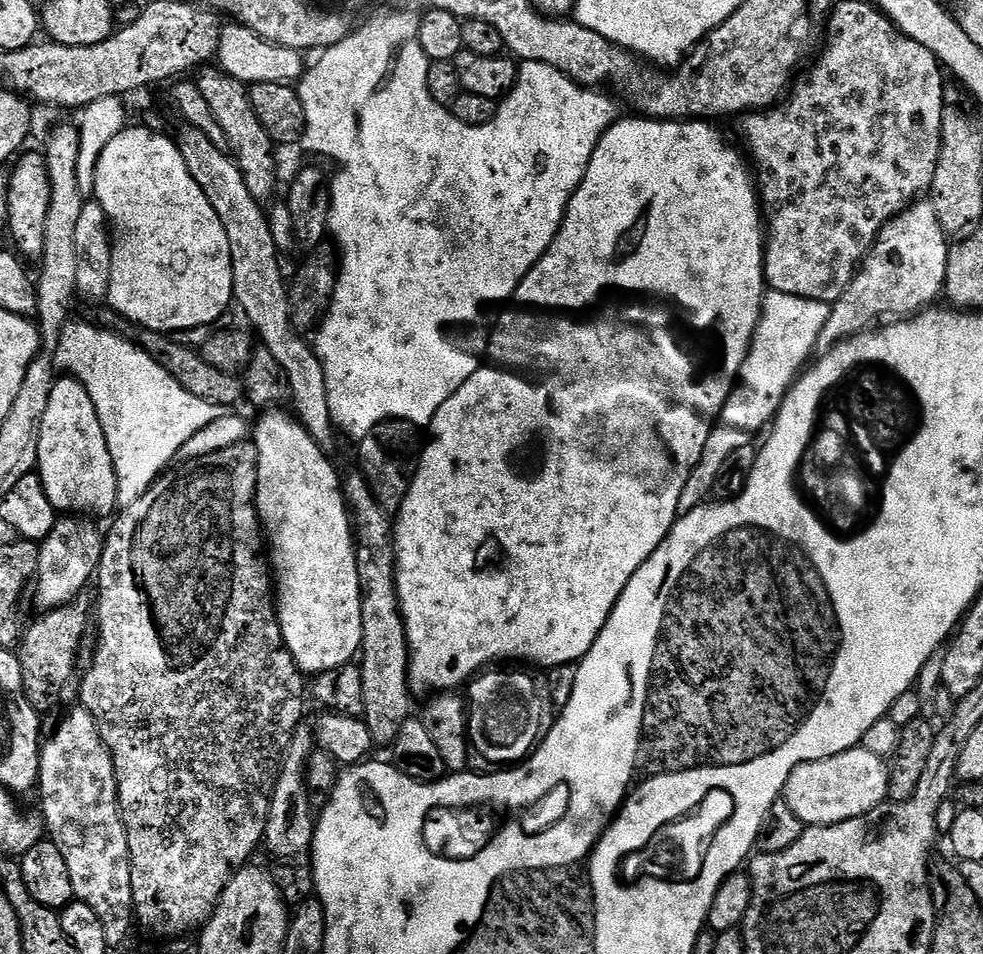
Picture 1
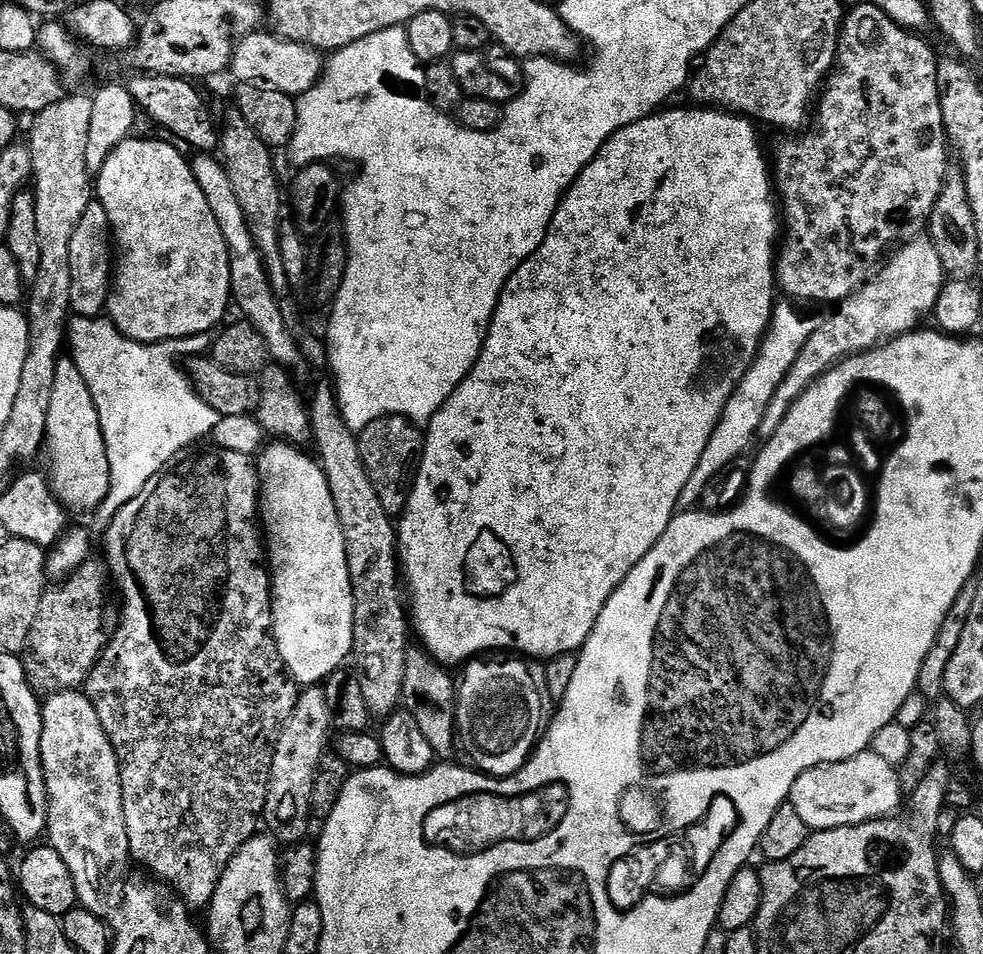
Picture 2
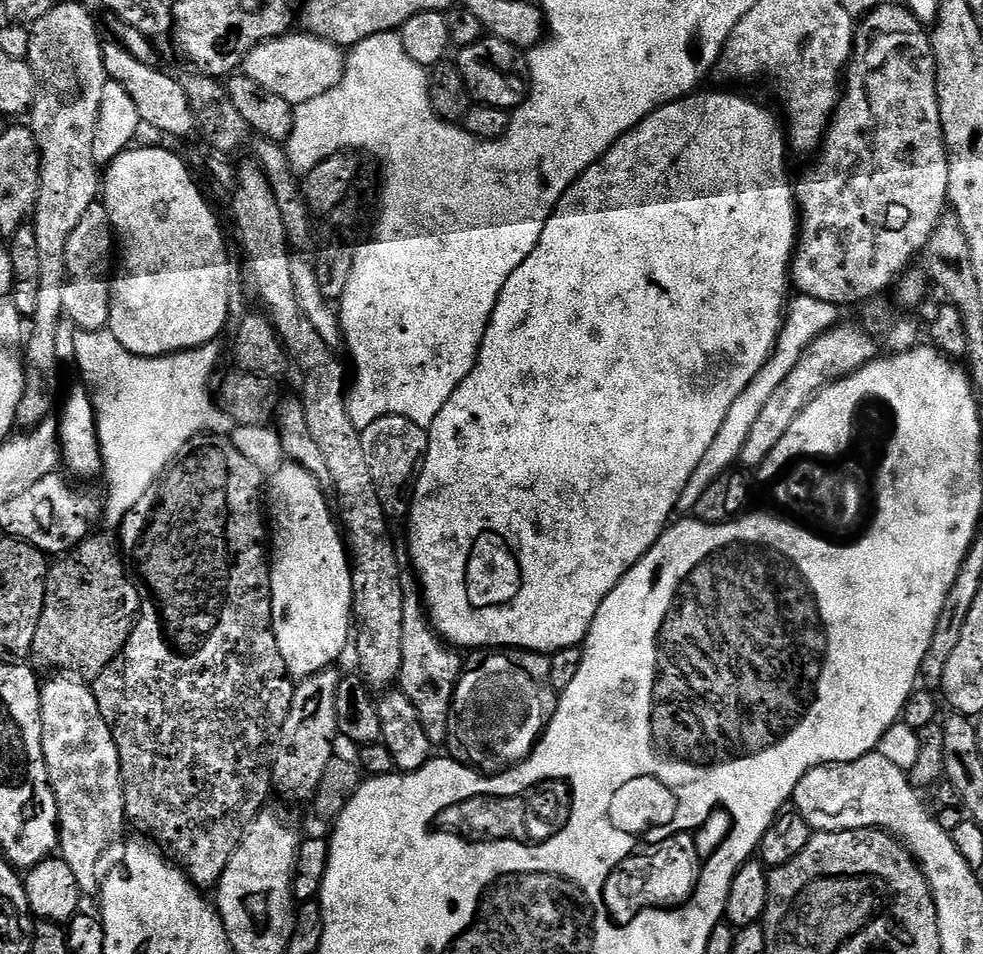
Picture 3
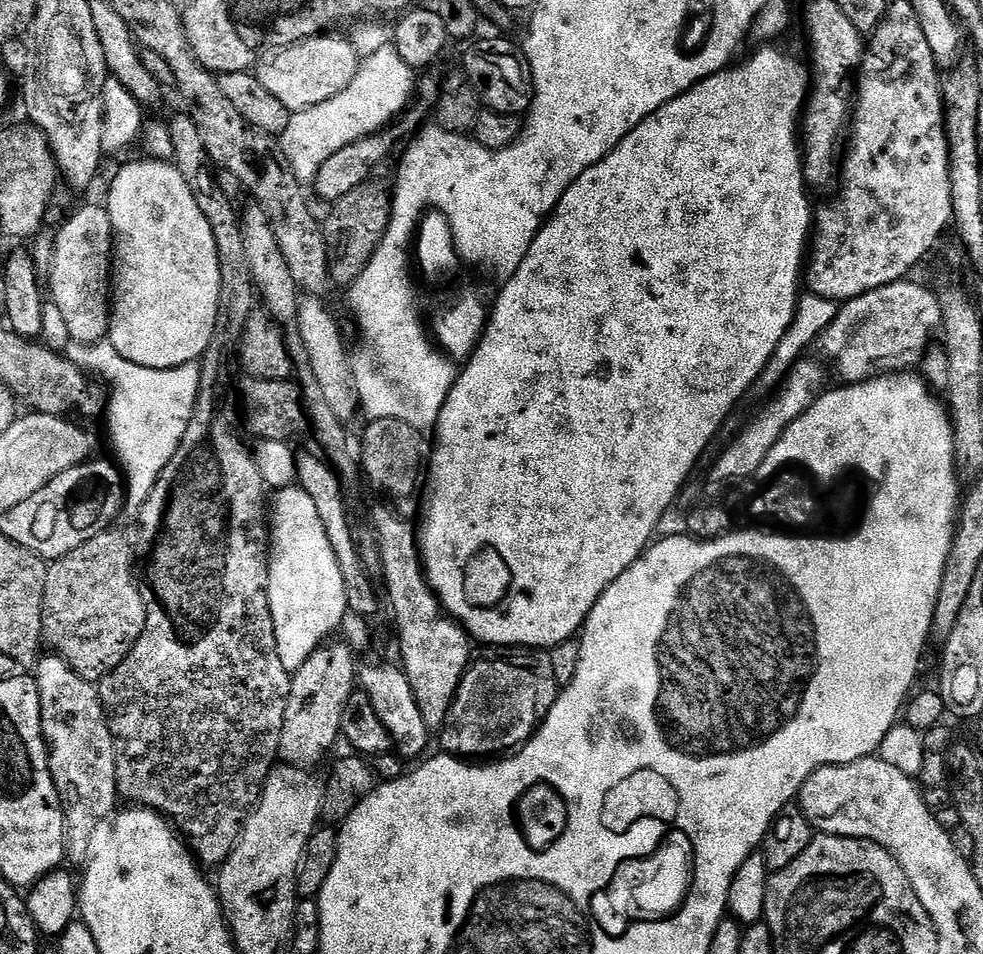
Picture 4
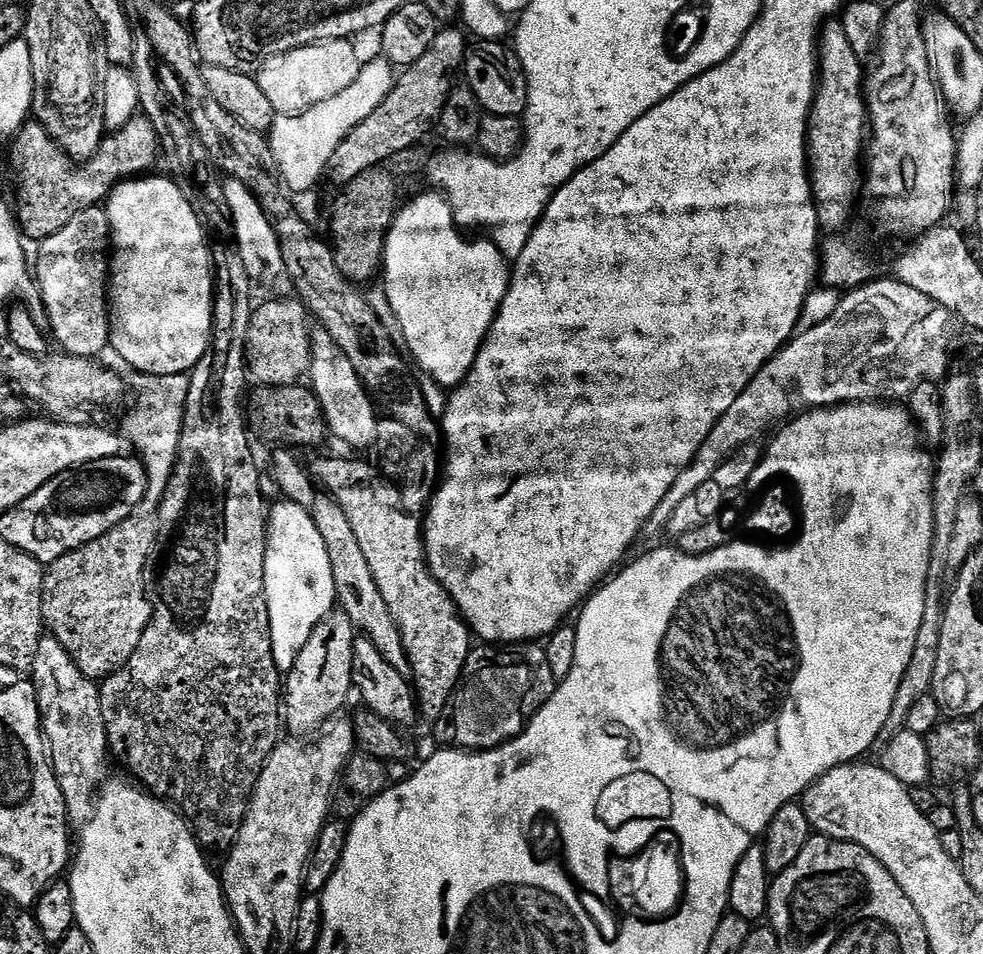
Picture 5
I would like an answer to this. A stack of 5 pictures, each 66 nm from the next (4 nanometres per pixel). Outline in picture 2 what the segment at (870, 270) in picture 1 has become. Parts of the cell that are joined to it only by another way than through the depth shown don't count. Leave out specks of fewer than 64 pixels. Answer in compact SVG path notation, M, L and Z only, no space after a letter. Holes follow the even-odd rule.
M931 239L906 240L881 263L878 271L863 288L835 305L833 312L836 313L826 317L824 321L821 319L814 334L806 338L806 346L802 346L798 358L794 358L794 366L786 370L782 386L774 390L774 398L770 398L766 414L762 414L758 433L761 441L767 442L775 435L778 426L782 426L786 414L790 414L790 406L794 406L794 402L798 402L801 394L815 380L825 376L840 361L857 356L859 352L878 348L908 332L917 331L923 325L920 323L935 313L936 303L946 283L943 261Z

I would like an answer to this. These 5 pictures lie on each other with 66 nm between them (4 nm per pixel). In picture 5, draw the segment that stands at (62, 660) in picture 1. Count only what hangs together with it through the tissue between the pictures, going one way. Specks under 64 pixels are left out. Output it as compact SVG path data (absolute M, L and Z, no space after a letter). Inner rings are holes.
M129 518L123 520L118 526L114 526L114 530L102 534L102 538L94 538L94 542L86 542L86 546L76 548L72 552L67 552L62 558L58 558L54 563L47 565L44 573L42 602L44 603L45 629L68 651L70 658L74 658L78 670L82 670L82 674L87 676L88 679L97 682L112 676L118 669L128 663L128 659L134 654L134 650L138 646L138 642L142 638L146 626L152 621L152 601L150 599L149 589L146 587L146 580L144 584L144 567L147 566L148 559L152 556L152 547L156 544L156 532L146 521L136 519Z

